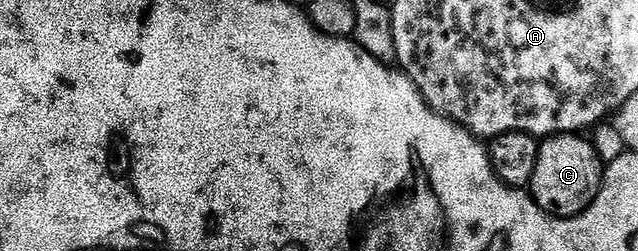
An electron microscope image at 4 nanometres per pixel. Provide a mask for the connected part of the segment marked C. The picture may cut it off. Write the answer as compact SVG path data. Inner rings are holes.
M560 132L539 141L540 153L532 175L530 195L542 211L552 216L578 216L600 193L606 164L600 161L595 146L584 138L574 132Z

